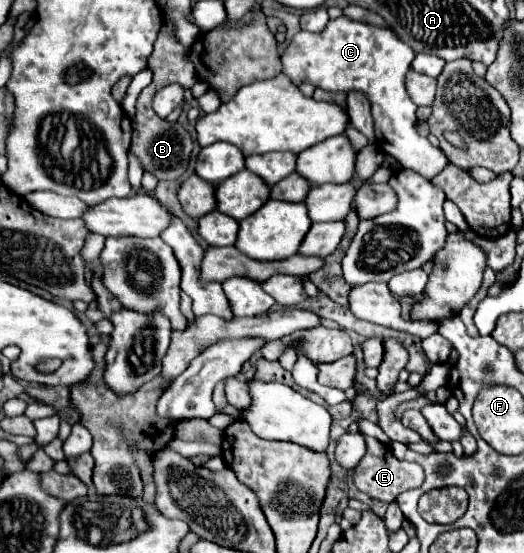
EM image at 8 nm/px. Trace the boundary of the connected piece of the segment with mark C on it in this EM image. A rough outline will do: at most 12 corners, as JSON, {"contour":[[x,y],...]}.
{"contour":[[340,16],[300,30],[294,84],[362,90],[380,150],[434,178],[444,152],[416,132],[404,86],[416,54],[392,30]]}

